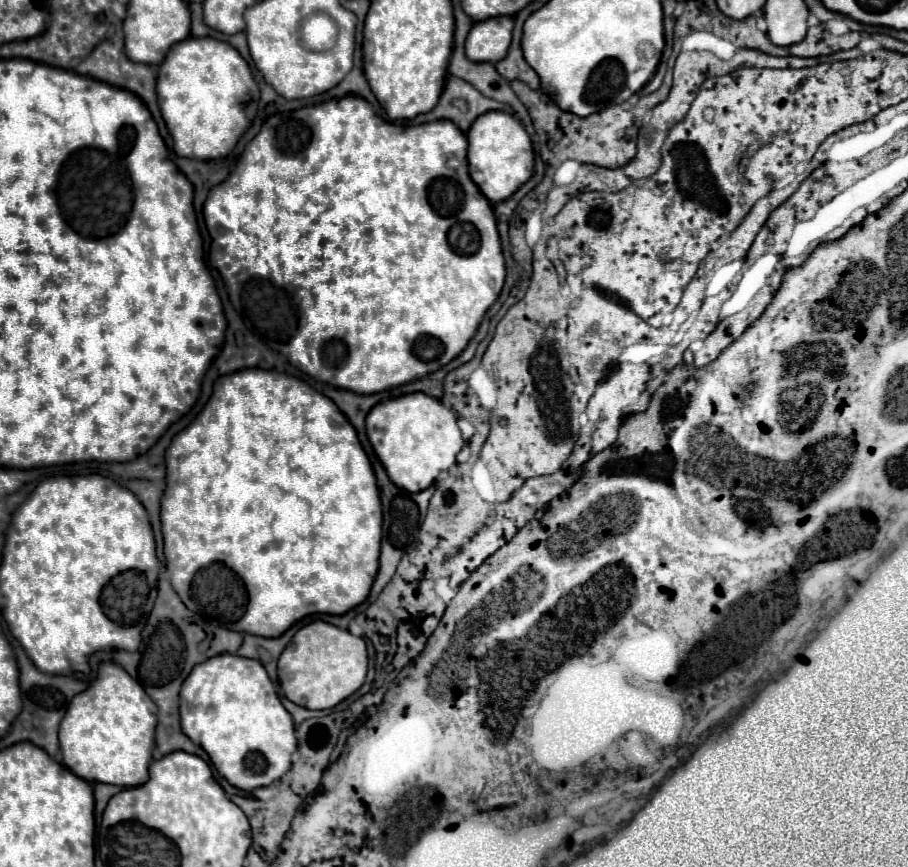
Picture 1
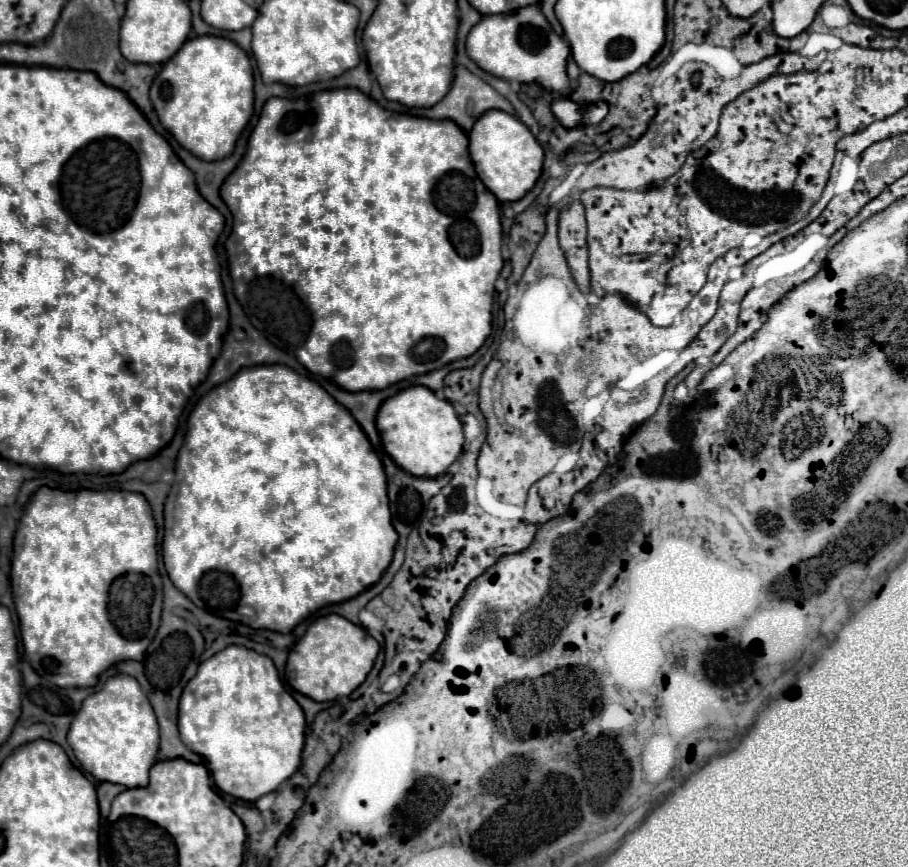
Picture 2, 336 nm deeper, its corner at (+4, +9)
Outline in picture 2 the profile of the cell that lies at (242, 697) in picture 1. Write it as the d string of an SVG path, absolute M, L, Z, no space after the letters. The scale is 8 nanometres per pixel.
M230 646L204 660L190 684L186 684L180 698L178 716L180 738L188 750L200 754L210 766L210 774L216 786L234 798L254 802L264 794L276 792L284 780L288 780L300 766L300 754L304 748L306 718L300 704L286 692L280 682L274 662L244 646Z

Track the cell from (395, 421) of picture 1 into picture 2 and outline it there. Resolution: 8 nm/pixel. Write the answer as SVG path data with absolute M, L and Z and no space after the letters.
M410 386L396 396L390 396L378 412L376 426L382 444L394 462L404 472L418 478L442 476L462 452L464 432L456 410L448 400L438 398L426 386Z

